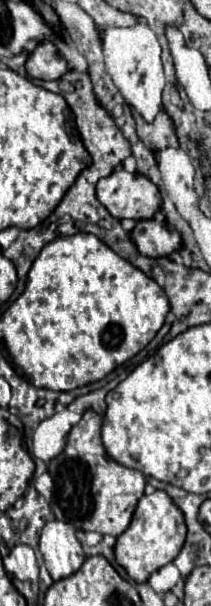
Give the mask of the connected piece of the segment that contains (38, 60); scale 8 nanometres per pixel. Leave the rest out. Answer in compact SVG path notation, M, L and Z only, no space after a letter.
M45 40L31 52L27 60L27 72L39 80L59 80L65 72L69 72L69 64L59 56L55 44Z

